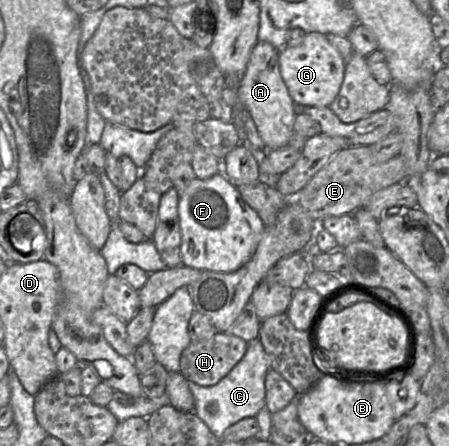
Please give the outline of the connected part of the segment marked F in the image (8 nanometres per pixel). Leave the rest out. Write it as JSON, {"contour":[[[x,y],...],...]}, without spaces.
{"contour":[[[222,171],[206,180],[194,179],[179,197],[178,214],[183,265],[201,271],[236,271],[254,254],[266,229]]]}

